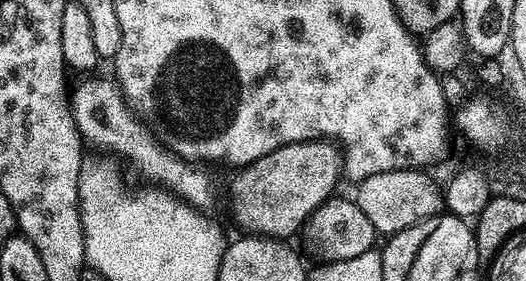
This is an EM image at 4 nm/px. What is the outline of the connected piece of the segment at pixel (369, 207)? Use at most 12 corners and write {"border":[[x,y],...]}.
{"border":[[421,168],[356,183],[378,235],[398,234],[446,209]]}

